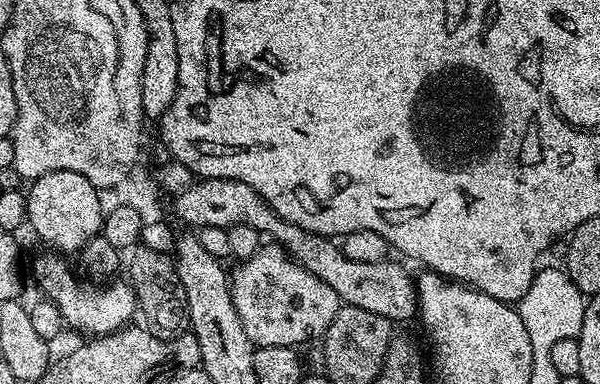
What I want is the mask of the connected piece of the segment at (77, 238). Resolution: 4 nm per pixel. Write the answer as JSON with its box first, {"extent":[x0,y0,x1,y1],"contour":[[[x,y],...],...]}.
{"extent":[25,172,103,256],"contour":[[[48,172],[33,179],[29,186],[25,191],[26,222],[34,229],[34,234],[40,241],[50,245],[47,247],[51,251],[70,256],[73,250],[74,253],[81,251],[82,246],[88,244],[88,240],[102,233],[103,195],[98,187],[80,176],[80,172]]]}

